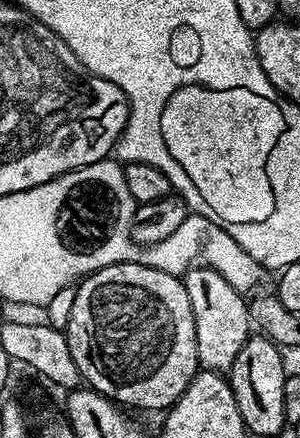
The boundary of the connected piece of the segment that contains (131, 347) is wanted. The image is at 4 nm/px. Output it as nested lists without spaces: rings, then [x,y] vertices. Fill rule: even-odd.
[[[115,264],[83,277],[76,290],[74,310],[70,310],[66,335],[83,383],[93,392],[129,409],[171,408],[186,386],[190,386],[200,363],[194,334],[194,310],[183,279],[145,264]]]

